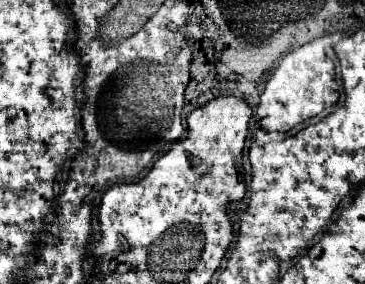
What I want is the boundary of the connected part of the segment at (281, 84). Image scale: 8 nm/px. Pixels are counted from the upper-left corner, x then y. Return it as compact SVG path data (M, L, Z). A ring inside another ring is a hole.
M311 41L293 53L285 55L269 79L265 91L261 93L261 103L257 107L259 123L265 131L289 131L295 125L319 115L327 107L335 105L339 99L335 83L335 65L325 55L323 45Z

